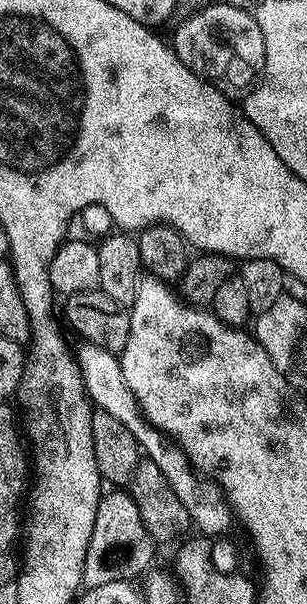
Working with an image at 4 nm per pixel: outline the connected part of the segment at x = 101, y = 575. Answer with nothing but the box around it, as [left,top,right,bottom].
[84,490,157,588]

